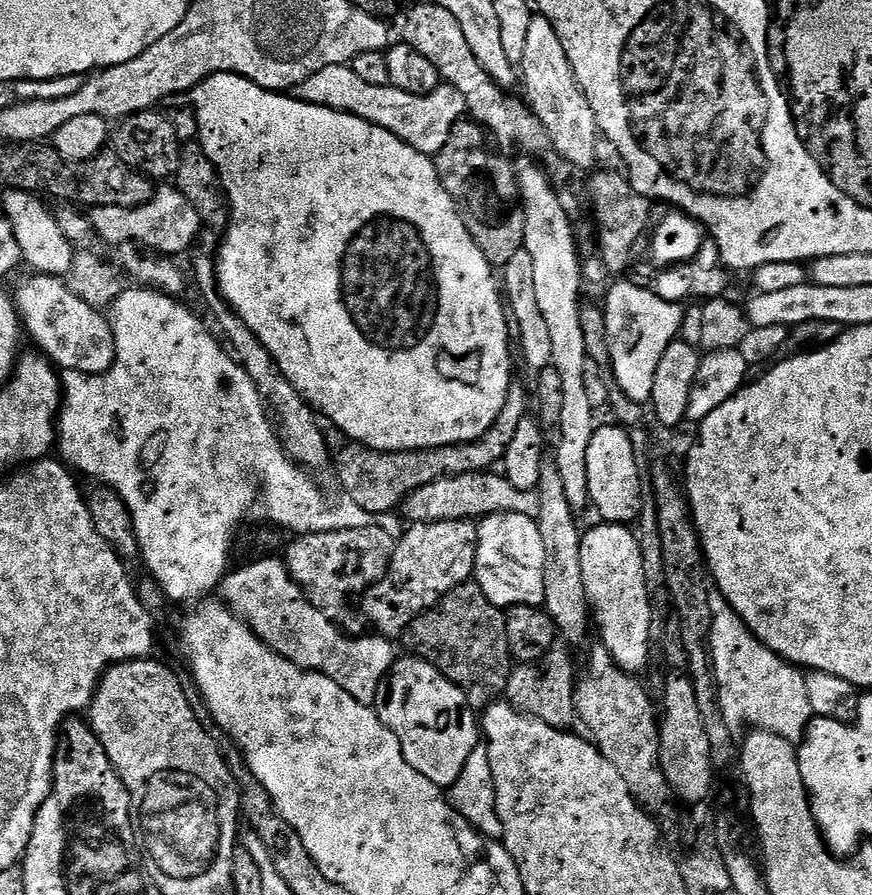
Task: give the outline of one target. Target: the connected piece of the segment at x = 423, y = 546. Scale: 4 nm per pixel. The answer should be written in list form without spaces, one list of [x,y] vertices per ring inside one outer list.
[[[443,520],[429,524],[412,524],[409,532],[399,537],[396,553],[388,572],[377,584],[363,593],[364,616],[373,624],[375,631],[385,638],[403,637],[409,626],[428,608],[433,608],[450,590],[459,584],[469,583],[476,571],[479,527],[470,520]]]

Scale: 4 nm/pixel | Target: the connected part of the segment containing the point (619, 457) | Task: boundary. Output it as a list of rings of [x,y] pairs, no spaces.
[[[601,425],[591,438],[587,450],[587,486],[589,501],[597,508],[605,523],[630,524],[642,508],[640,470],[636,460],[636,445],[627,429],[621,425]]]

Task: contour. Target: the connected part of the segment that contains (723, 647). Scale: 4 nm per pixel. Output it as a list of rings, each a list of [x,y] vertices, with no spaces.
[[[712,592],[710,614],[712,630],[708,645],[712,668],[716,671],[716,696],[720,699],[723,723],[729,729],[749,724],[747,727],[752,730],[773,732],[793,742],[803,741],[814,719],[805,673],[777,652],[771,652],[744,625],[742,617],[728,605],[721,592]]]

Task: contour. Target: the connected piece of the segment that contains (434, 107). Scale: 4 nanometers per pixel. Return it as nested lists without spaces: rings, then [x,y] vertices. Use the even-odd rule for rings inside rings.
[[[346,64],[326,66],[326,70],[310,74],[306,82],[296,87],[294,95],[296,99],[304,100],[307,104],[348,112],[352,116],[378,125],[387,132],[395,134],[412,149],[431,156],[440,152],[442,146],[449,141],[453,129],[467,113],[465,99],[454,87],[441,84],[430,94],[422,96],[410,94],[392,85],[371,86],[363,82],[362,78]]]

